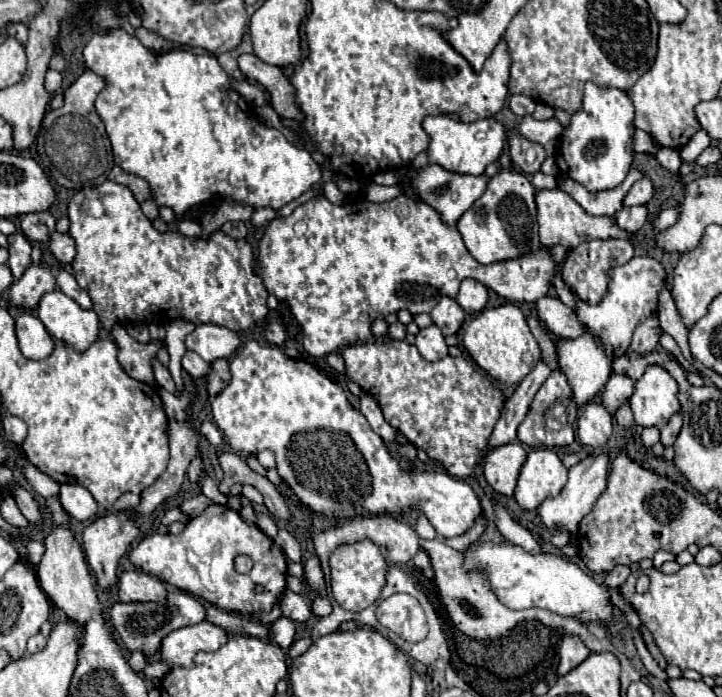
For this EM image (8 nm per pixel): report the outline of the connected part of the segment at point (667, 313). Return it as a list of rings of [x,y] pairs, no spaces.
[[[665,287],[663,293],[659,295],[659,323],[661,323],[661,329],[665,333],[669,333],[677,345],[681,347],[681,353],[691,361],[691,353],[689,353],[689,343],[687,343],[687,327],[683,325],[679,313],[677,313],[677,307],[675,307],[675,301],[671,299],[671,291]]]

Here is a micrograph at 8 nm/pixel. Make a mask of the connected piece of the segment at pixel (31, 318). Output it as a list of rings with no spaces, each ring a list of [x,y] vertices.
[[[23,313],[15,319],[15,333],[19,339],[21,353],[27,359],[45,359],[55,347],[53,337],[33,313]]]

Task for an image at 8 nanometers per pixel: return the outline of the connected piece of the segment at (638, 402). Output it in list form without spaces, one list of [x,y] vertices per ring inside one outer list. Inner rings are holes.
[[[649,365],[643,377],[635,383],[631,395],[631,411],[641,427],[663,427],[669,417],[681,409],[677,399],[675,379],[659,365]]]

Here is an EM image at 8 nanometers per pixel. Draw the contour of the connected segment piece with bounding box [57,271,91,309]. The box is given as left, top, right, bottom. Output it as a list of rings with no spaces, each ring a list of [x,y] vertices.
[[[61,271],[59,277],[57,277],[57,283],[59,283],[59,289],[61,289],[67,297],[75,299],[83,309],[91,309],[91,299],[89,299],[87,293],[77,285],[77,281],[75,281],[75,277],[73,277],[71,273]]]

